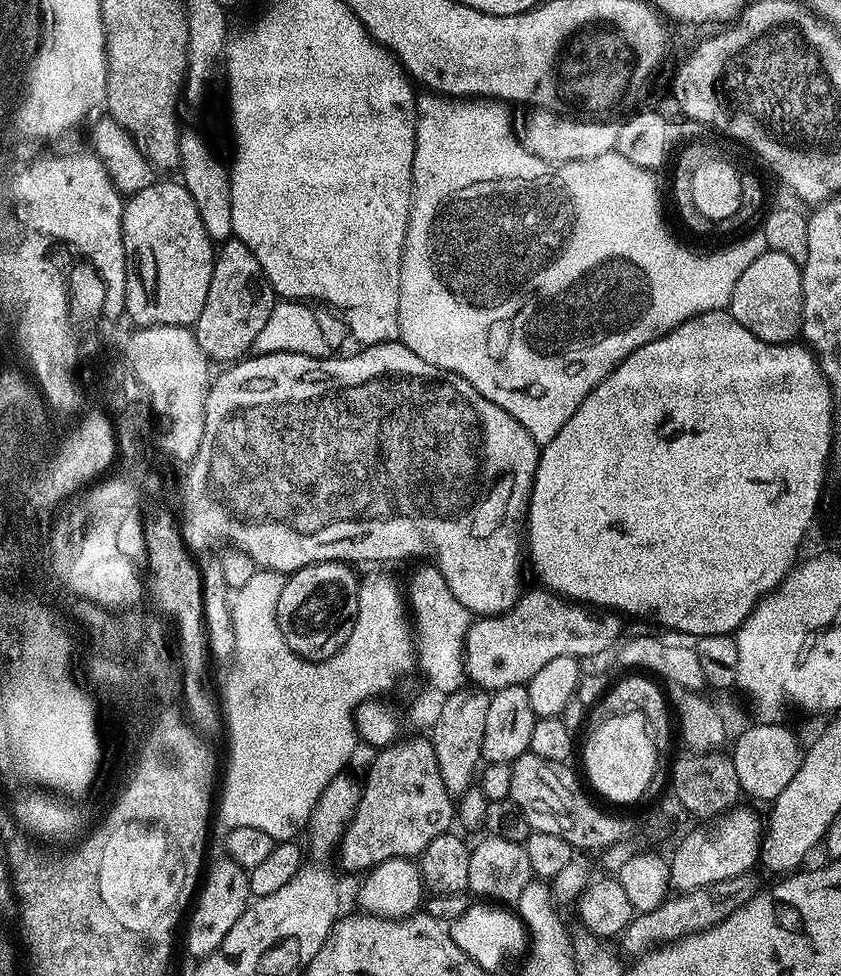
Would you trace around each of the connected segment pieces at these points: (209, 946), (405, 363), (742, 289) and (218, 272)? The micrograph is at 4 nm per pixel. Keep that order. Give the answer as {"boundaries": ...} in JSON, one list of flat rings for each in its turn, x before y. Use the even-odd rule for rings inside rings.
{"boundaries":[[[227,856,221,858,212,866,209,865,195,901,196,909,195,904,191,909,193,912,186,934,186,948,198,960,204,959,218,948,225,934,242,916,252,898,247,869,238,866]],[[393,342,393,343,390,343,390,344,370,344,370,345,367,345,367,346,364,346,364,347,361,347,361,348,360,348,360,349,359,349,359,350,356,350,356,351,360,351,360,352,356,352,356,353,354,353,354,354,353,354,353,356,340,356,340,357,338,357,338,358,337,358,337,360,332,360,332,359,333,359,333,358,321,358,321,357,319,357,319,356,307,356,307,355,306,355,306,354,302,354,302,353,301,353,301,352,276,352,276,353,266,353,266,354,264,354,264,355,257,355,257,354,252,354,252,355,249,355,249,356,248,356,248,357,247,357,247,358,244,358,244,359,241,359,241,360,240,360,240,361,239,361,239,362,236,362,236,363,233,363,233,364,232,364,232,365,231,365,231,366,228,366,228,367,225,367,225,368,228,368,228,369,226,369,226,370,225,370,225,372,224,372,224,373,222,373,222,374,221,374,221,376,220,376,220,377,218,377,218,378,217,378,217,380,216,380,216,377,215,377,215,379,213,379,213,380,212,380,212,381,211,381,211,384,210,384,210,387,209,387,209,389,208,389,208,397,207,397,207,398,206,398,206,414,205,414,205,415,204,415,204,438,205,438,205,441,206,441,206,461,207,461,207,462,209,462,209,463,210,463,210,464,211,464,211,465,213,465,213,466,214,466,214,475,216,475,216,476,217,476,217,478,218,478,218,479,220,479,220,484,224,484,224,485,225,485,225,486,226,486,226,489,225,489,225,496,224,496,224,499,225,499,225,500,226,500,226,501,227,501,227,500,236,500,236,506,237,506,237,508,243,508,243,507,245,507,245,506,249,506,249,507,251,507,251,508,252,508,252,509,253,509,253,513,254,513,254,514,255,514,255,516,261,516,261,518,262,518,262,526,261,526,261,528,260,528,260,529,259,529,259,530,266,530,266,528,276,528,276,564,275,564,275,566,273,566,273,568,272,568,272,569,271,569,271,571,273,571,273,572,283,572,283,573,285,573,285,574,291,574,291,573,294,573,294,572,296,572,296,571,298,571,298,570,299,570,299,568,305,568,305,567,306,567,306,565,307,565,307,564,320,564,320,563,322,563,322,561,323,561,323,560,338,560,338,561,341,561,341,562,353,562,353,561,352,561,352,560,408,560,408,559,410,559,410,558,411,558,411,556,424,556,424,557,420,557,420,558,427,558,427,559,428,559,428,560,429,560,429,561,431,561,431,563,432,563,432,564,434,564,434,565,435,565,435,566,436,566,436,568,437,568,437,570,438,570,438,571,440,571,440,572,441,572,441,574,442,574,442,577,444,577,444,579,445,579,445,580,446,580,446,584,447,584,447,586,449,586,449,588,450,588,450,591,451,591,451,593,452,593,452,594,454,594,454,597,456,597,456,598,458,598,458,600,459,600,459,601,460,601,460,602,462,602,462,606,464,606,464,607,465,607,465,608,466,608,466,610,468,610,468,611,469,611,469,612,471,612,471,613,473,613,473,614,475,614,475,615,476,615,476,616,477,616,477,617,481,617,481,616,500,616,500,615,502,615,502,614,503,614,503,613,504,613,504,612,509,612,509,610,510,610,510,609,511,609,511,608,513,608,513,606,514,606,514,605,515,605,515,604,516,604,516,603,517,603,517,602,519,602,519,601,520,601,520,598,521,598,521,595,522,595,522,587,521,587,521,588,520,588,520,538,521,538,521,542,522,542,522,521,523,521,523,520,524,520,524,519,525,519,525,517,527,517,527,514,528,514,528,502,529,502,529,500,531,500,531,498,532,498,532,484,533,484,533,483,534,483,534,482,535,482,535,481,536,481,536,467,537,467,537,466,538,466,538,462,539,462,539,461,540,461,540,453,541,453,541,451,542,451,542,448,541,448,541,445,539,445,539,444,537,444,537,443,536,443,536,440,535,440,535,438,533,438,533,436,531,436,531,434,530,434,530,433,529,433,529,432,527,432,527,431,526,431,526,429,525,429,525,428,523,428,523,427,522,427,522,425,521,425,521,424,519,424,519,422,517,422,517,420,515,420,515,419,514,419,514,418,513,418,513,417,512,417,512,416,511,416,511,415,510,415,510,414,506,414,506,410,505,410,505,409,504,409,504,408,503,408,503,407,502,407,502,406,494,406,494,402,490,402,490,398,486,398,486,397,485,397,485,396,483,396,483,394,482,394,482,393,480,393,480,392,479,392,479,390,478,390,478,389,476,389,476,388,475,388,475,387,474,387,474,386,473,386,473,384,471,384,471,383,470,383,470,382,466,382,466,378,465,378,465,377,464,377,464,376,459,376,459,374,457,374,457,373,456,373,456,372,452,372,452,371,450,371,450,369,449,369,449,368,439,368,439,367,438,367,438,366,430,366,430,362,426,362,426,361,425,361,425,360,423,360,423,359,422,359,422,358,418,358,418,354,417,354,417,353,416,353,416,352,415,352,415,351,414,351,414,350,410,350,410,349,409,349,409,348,408,348,408,346,407,346,407,345,406,345,406,344,402,344,402,343,399,343,399,342]],[[763,252,761,256,753,256,750,266,746,266,742,278,738,278,738,286,734,286,730,311,750,334,754,334,762,342,767,344,790,344,801,335,800,323,802,322,802,310,804,299,802,298,802,268,794,262,794,258,786,258,786,254,777,252]],[[229,238,219,245,220,253,216,253,216,261,212,264,212,277,210,278,210,290,206,294,206,306,214,308,214,320,226,320,230,324,248,322,246,326,252,326,256,333,261,333,270,318,274,306,278,302,272,283,266,278,258,258,254,258,251,250,237,238],[214,298,214,302,212,302]]]}

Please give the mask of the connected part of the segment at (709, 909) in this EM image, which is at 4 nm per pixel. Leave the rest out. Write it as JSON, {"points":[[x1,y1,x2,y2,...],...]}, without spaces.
{"points":[[751,870,738,877,714,882,712,885,681,891,677,895,677,900,673,902,672,908,661,906,649,912,633,915,622,933,625,950,632,952,631,954,643,954,650,948,680,940,683,936,712,928,718,922,730,918,730,914,734,910,738,910,743,904,750,902,750,898,754,898,761,892,761,885,756,885,755,874,756,872]]}

